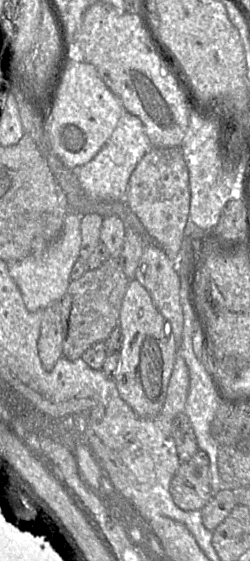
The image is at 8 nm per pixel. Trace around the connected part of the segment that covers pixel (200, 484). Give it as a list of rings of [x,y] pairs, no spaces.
[[[198,449],[187,461],[181,462],[170,481],[169,491],[174,503],[182,510],[201,510],[212,498],[208,455]]]

